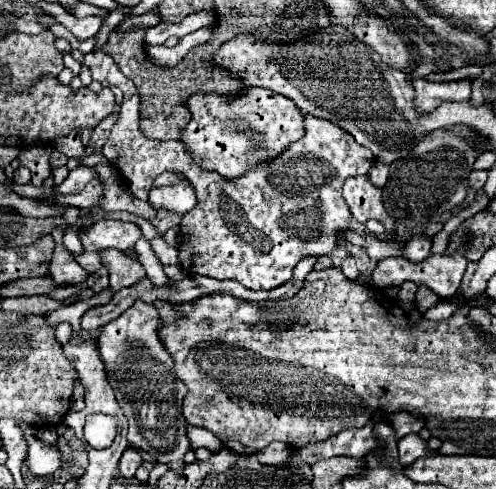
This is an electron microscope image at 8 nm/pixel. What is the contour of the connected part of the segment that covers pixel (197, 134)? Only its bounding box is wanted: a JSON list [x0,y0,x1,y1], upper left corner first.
[182,87,304,179]

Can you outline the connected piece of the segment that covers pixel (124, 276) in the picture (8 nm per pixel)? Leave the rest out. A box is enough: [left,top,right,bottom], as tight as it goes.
[100,249,146,291]

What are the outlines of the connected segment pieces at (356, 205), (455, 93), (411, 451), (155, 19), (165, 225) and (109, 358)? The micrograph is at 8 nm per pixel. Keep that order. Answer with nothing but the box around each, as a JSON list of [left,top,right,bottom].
[[342,175,394,231],[412,79,470,113],[398,433,438,465],[116,9,160,31],[150,209,182,233],[96,301,190,469]]

